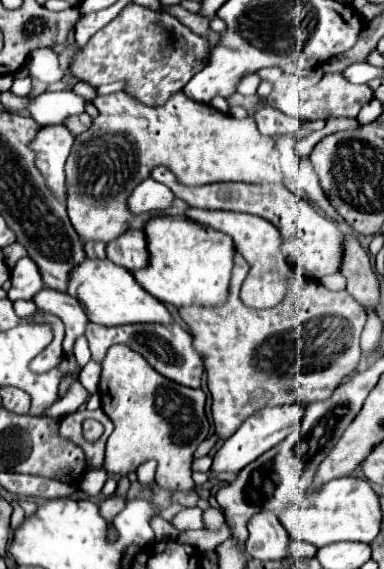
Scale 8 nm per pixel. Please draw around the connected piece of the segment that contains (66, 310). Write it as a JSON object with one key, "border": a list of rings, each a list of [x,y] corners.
{"border":[[[44,287],[38,291],[32,301],[36,307],[44,313],[54,313],[56,317],[62,319],[66,327],[66,337],[64,337],[64,354],[72,355],[74,341],[84,333],[88,317],[84,317],[84,309],[80,309],[80,303],[74,297],[68,297],[68,293],[52,291]]]}

